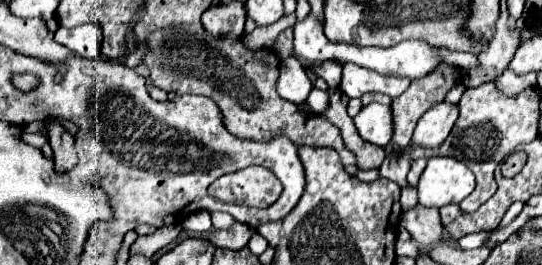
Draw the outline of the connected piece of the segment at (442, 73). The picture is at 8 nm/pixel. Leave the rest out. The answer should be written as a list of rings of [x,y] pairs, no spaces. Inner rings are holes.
[[[444,64],[442,68],[438,68],[438,72],[432,72],[430,76],[424,76],[424,78],[420,78],[420,80],[412,80],[410,88],[408,88],[402,96],[394,98],[394,102],[392,102],[394,136],[392,136],[390,144],[386,146],[386,154],[388,154],[388,156],[398,156],[398,154],[404,152],[404,148],[408,146],[408,142],[410,142],[410,138],[412,138],[412,132],[414,132],[414,128],[416,128],[416,122],[418,122],[420,116],[422,116],[422,112],[426,112],[426,110],[432,108],[434,104],[442,102],[444,96],[446,96],[446,92],[454,86],[454,80],[462,80],[460,68]]]

